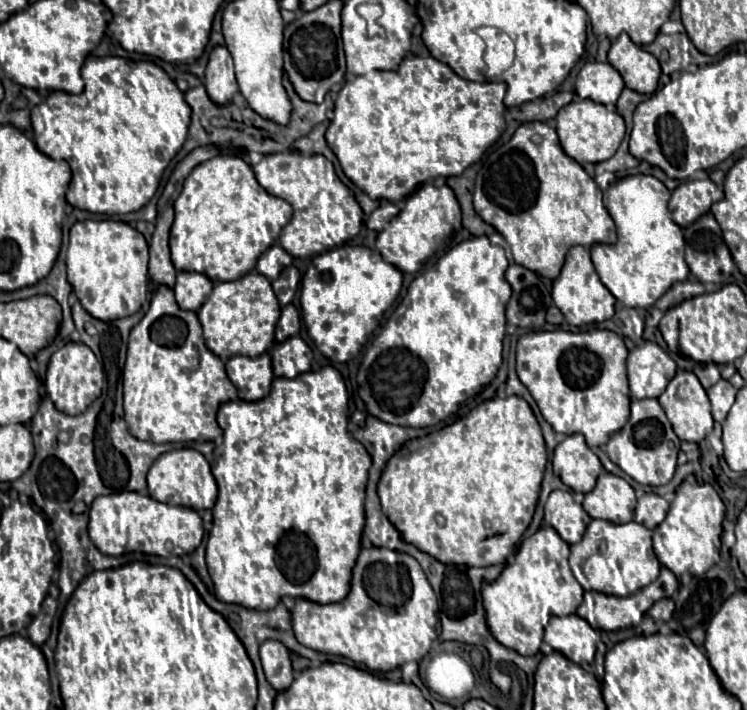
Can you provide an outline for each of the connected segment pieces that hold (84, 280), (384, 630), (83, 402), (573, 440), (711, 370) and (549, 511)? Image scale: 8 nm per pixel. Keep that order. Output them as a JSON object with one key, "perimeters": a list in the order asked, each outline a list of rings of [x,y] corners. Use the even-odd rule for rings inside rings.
{"perimeters":[[[[117,220],[75,222],[69,232],[67,280],[83,308],[99,320],[135,314],[147,298],[149,246],[143,234]]],[[[377,546],[361,550],[345,600],[319,604],[297,598],[291,620],[295,638],[303,646],[323,654],[345,656],[381,672],[427,656],[441,628],[439,602],[419,562],[411,554]]],[[[67,342],[61,350],[57,350],[51,356],[45,384],[47,384],[47,392],[55,408],[73,416],[73,414],[81,414],[83,410],[87,410],[87,406],[101,394],[103,380],[105,380],[103,366],[95,358],[93,350],[81,342]]],[[[571,434],[557,444],[553,454],[553,472],[573,492],[591,492],[602,470],[599,458],[585,444],[583,434]]],[[[697,364],[695,368],[693,368],[693,372],[695,372],[695,376],[699,378],[699,382],[703,384],[703,388],[707,390],[707,388],[711,388],[715,382],[719,382],[721,380],[721,374],[719,374],[719,366],[717,364]]],[[[553,490],[545,502],[545,522],[553,526],[567,544],[575,544],[583,538],[591,516],[567,490]]]]}

